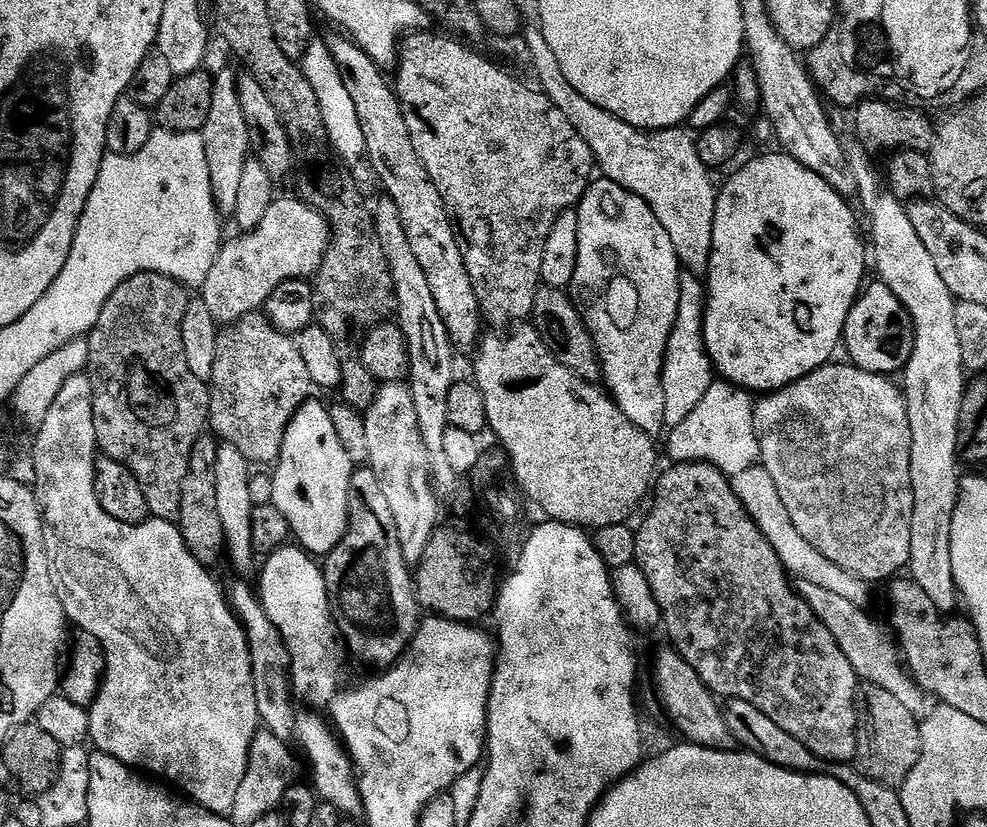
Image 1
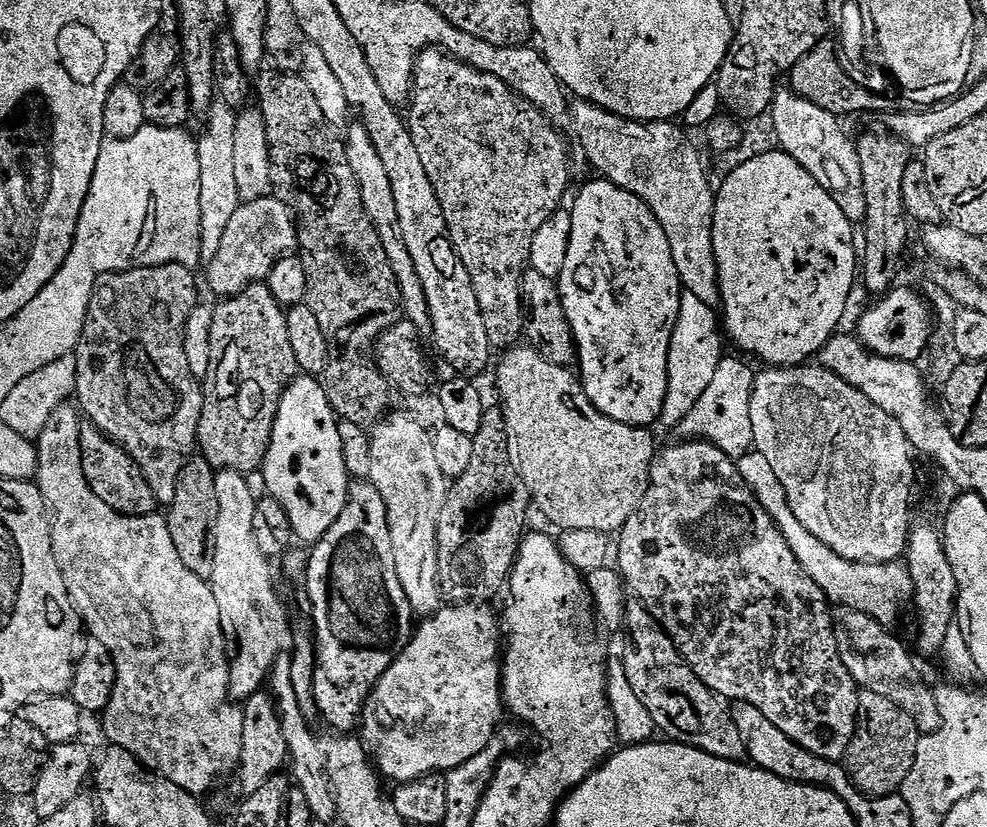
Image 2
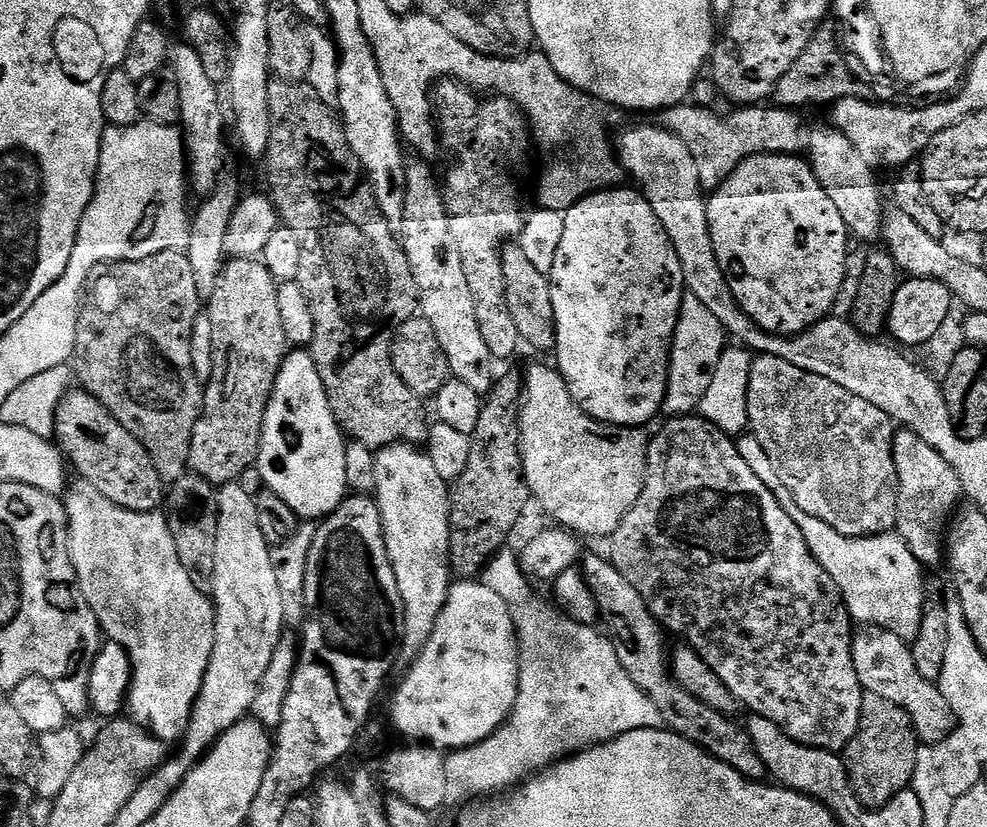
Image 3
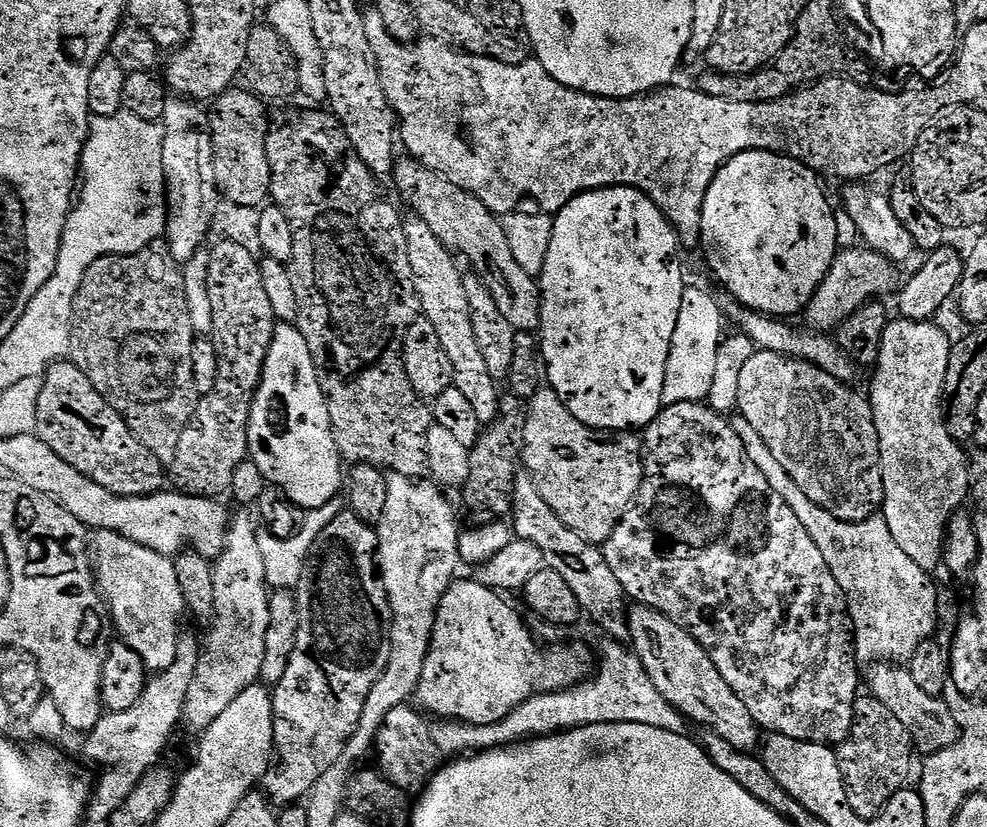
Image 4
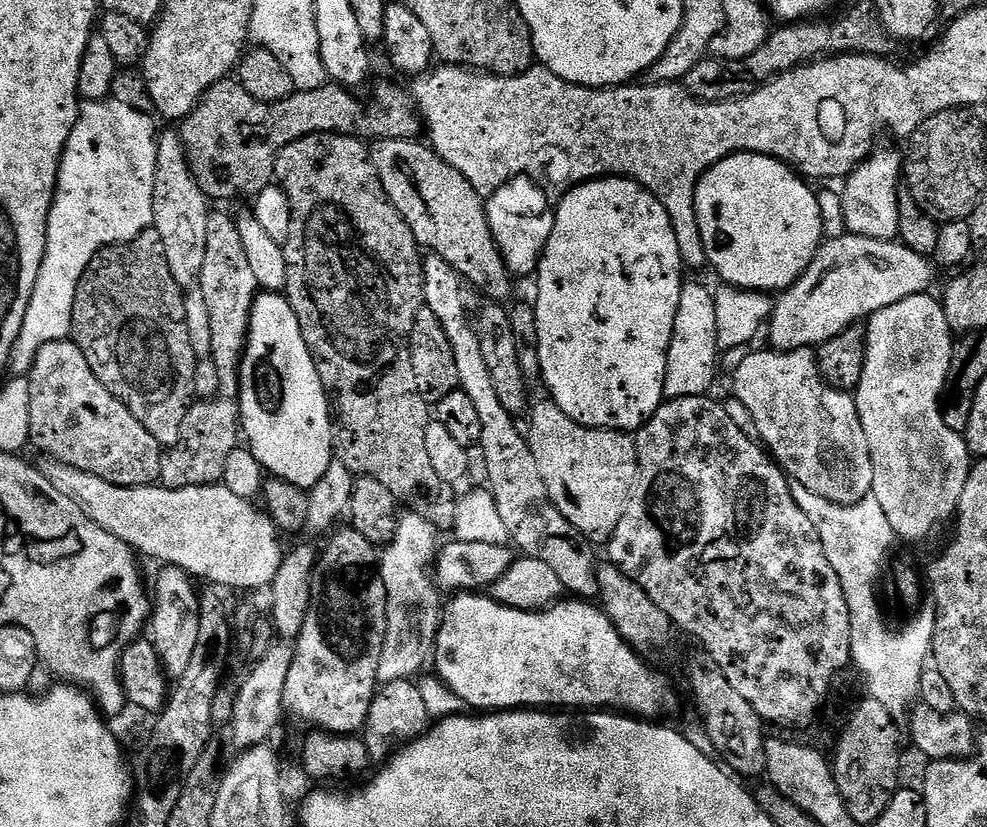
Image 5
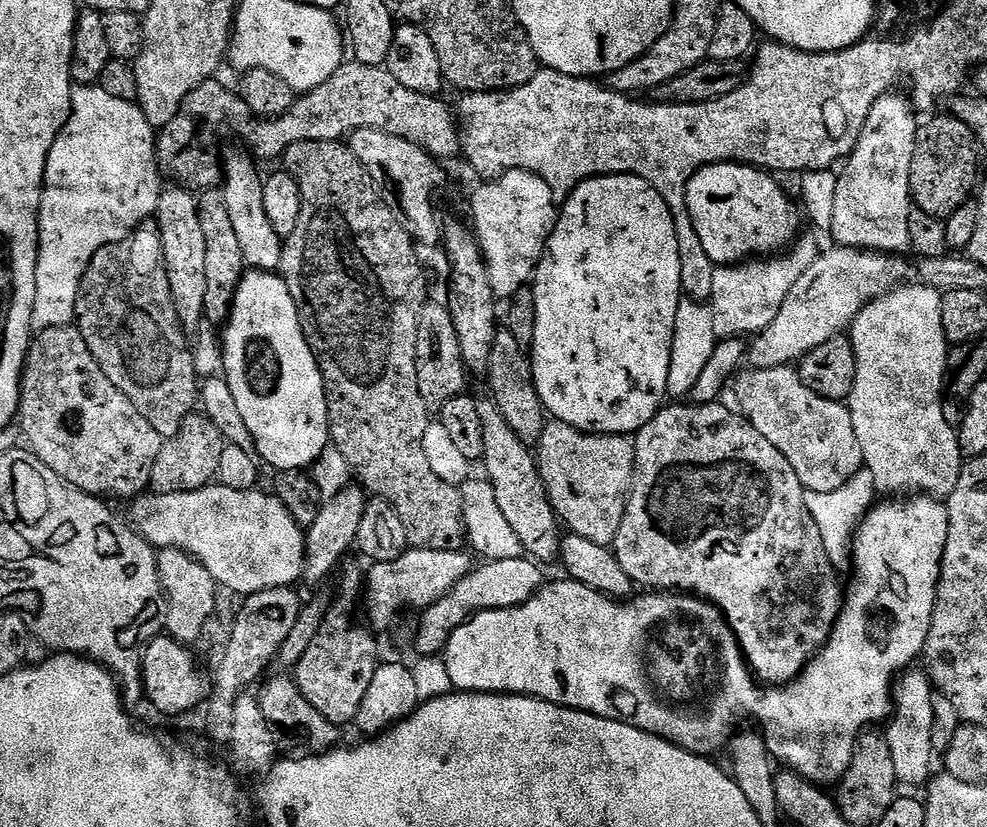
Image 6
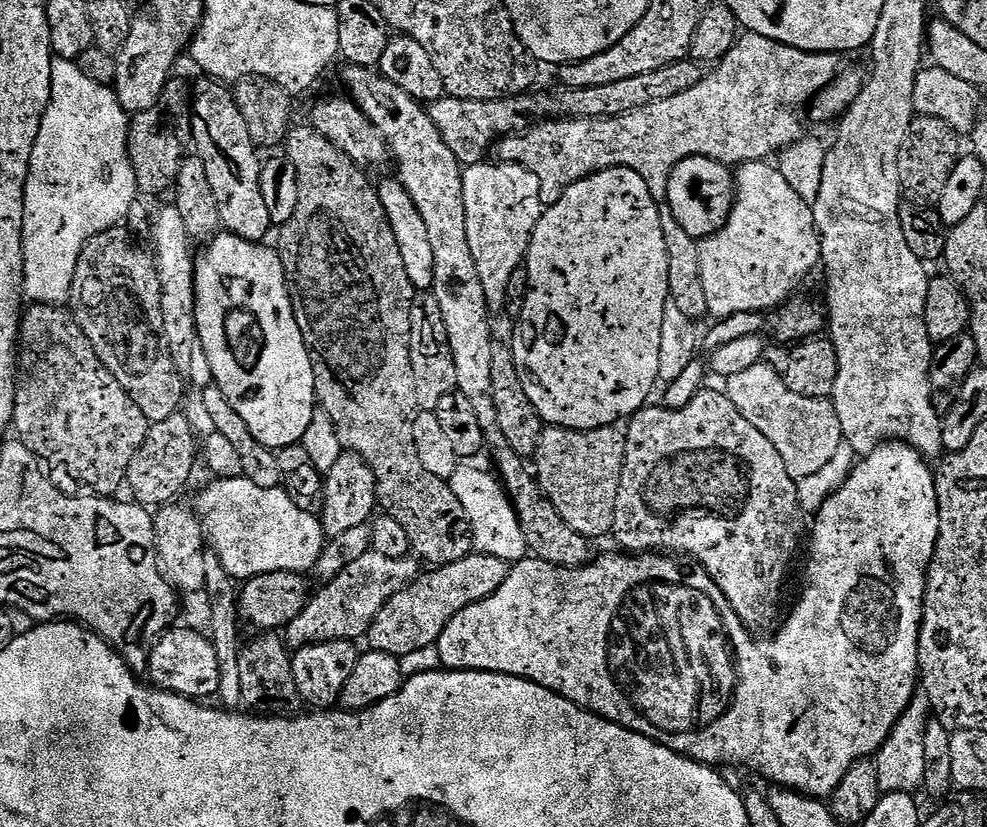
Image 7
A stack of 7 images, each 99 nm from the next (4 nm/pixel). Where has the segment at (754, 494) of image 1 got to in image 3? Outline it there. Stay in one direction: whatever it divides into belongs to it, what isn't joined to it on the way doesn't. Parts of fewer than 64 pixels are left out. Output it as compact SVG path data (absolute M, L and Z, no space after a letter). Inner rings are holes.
M744 434L736 440L736 449L742 454L742 462L754 470L758 478L778 498L782 510L794 518L798 530L802 530L802 538L806 538L806 546L810 546L812 556L834 578L838 590L842 594L848 614L857 625L872 624L873 629L881 632L893 632L905 642L911 642L918 634L919 624L923 620L926 595L924 596L924 576L922 565L915 560L903 538L895 531L881 532L879 536L843 536L838 534L826 522L818 522L818 518L810 518L806 510L794 502L794 494L782 486L782 478L770 466L770 458L766 458L766 450L751 434Z

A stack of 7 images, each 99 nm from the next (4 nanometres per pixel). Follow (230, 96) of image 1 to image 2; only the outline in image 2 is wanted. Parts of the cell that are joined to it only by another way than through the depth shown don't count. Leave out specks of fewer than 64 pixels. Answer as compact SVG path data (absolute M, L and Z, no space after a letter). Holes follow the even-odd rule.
M223 101L214 103L206 116L208 126L199 139L199 158L202 166L202 230L200 231L200 255L203 261L212 260L222 246L222 237L230 220L241 206L238 182L235 180L235 137L237 111Z

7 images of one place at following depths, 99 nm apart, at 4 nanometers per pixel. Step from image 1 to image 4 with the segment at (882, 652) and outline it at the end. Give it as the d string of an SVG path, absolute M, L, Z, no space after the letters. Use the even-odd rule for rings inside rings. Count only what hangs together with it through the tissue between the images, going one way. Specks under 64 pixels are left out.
M877 662L871 665L872 677L867 677L866 684L870 687L871 695L887 706L897 717L902 726L910 734L915 751L917 753L931 754L941 752L950 746L954 746L960 739L961 730L954 714L949 710L947 703L941 697L931 697L914 682L909 669L897 666L892 662Z

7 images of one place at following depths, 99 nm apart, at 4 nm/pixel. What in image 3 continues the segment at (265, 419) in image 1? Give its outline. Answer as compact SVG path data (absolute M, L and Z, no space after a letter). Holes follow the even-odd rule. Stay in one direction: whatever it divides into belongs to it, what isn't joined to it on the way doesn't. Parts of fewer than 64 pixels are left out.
M232 258L224 264L214 292L206 301L206 314L214 330L212 347L216 349L216 361L212 367L212 379L204 388L204 410L200 413L200 421L194 426L188 467L213 486L239 481L240 475L256 462L264 411L272 396L278 370L290 351L278 311L277 287L278 281L259 259Z

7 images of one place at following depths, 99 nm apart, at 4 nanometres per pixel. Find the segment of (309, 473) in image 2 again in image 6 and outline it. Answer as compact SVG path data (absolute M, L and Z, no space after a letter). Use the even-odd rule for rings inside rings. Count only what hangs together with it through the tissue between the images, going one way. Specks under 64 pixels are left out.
M272 270L245 271L242 279L235 287L235 293L230 303L230 311L226 317L226 323L223 327L224 326L224 336L222 332L222 375L224 379L228 381L230 394L234 394L234 402L238 402L238 411L242 413L242 422L246 422L246 430L250 430L250 434L254 438L254 442L256 443L255 455L259 457L261 461L264 459L265 462L272 467L272 470L311 469L330 442L330 433L328 431L328 403L326 402L326 390L322 382L320 367L316 361L316 356L310 350L310 346L306 342L304 331L302 330L300 319L298 318L296 303L290 294L290 290L286 286L283 276Z

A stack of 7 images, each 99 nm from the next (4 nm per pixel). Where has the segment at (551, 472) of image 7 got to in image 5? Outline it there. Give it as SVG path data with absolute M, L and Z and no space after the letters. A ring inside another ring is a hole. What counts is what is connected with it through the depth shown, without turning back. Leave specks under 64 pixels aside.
M551 402L535 408L531 409L532 425L526 428L526 435L554 506L589 540L611 540L618 522L628 513L640 479L635 439L619 430L582 426Z

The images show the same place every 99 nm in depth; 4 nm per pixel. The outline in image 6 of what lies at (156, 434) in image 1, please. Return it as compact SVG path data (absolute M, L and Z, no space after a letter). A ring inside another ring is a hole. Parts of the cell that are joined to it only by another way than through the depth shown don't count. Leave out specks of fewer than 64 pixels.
M144 226L115 244L98 249L84 270L80 288L76 292L75 327L79 328L90 354L102 366L102 374L134 402L138 414L162 434L171 434L180 421L193 411L198 400L198 375L192 361L186 328L175 312L171 300L170 283L163 264L160 238L151 227Z

